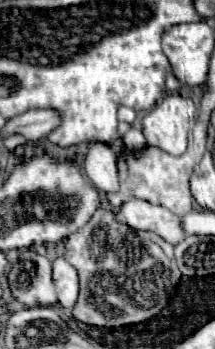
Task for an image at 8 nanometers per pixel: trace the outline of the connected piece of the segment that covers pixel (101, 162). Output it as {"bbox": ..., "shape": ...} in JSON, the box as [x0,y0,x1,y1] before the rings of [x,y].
{"bbox":[84,143,118,193],"shape":[[[90,143],[84,155],[84,171],[90,183],[100,193],[110,193],[118,189],[118,169],[116,153],[104,143]]]}

